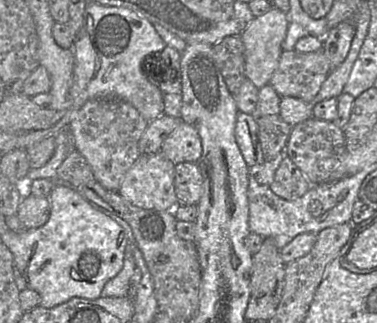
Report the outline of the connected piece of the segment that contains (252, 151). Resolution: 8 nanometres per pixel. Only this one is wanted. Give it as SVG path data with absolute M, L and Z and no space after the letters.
M238 112L235 139L248 167L260 165L265 162L258 139L256 116Z

